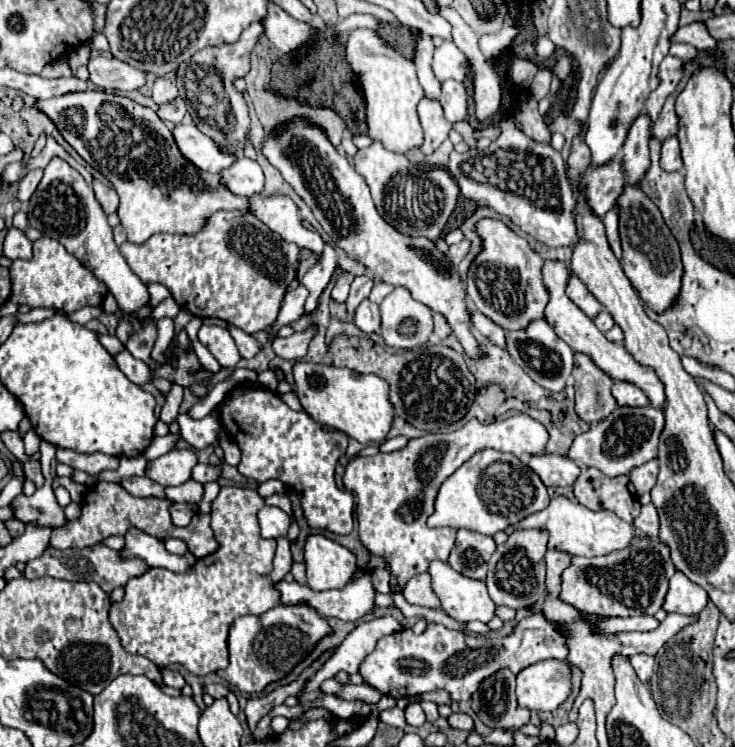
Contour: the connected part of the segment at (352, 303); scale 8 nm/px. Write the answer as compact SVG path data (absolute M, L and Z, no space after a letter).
M357 275L357 277L353 279L353 283L351 283L351 293L349 293L347 301L345 301L349 319L353 319L359 303L369 297L369 291L373 289L375 283L379 283L379 279L373 279L373 277L369 277L369 275Z

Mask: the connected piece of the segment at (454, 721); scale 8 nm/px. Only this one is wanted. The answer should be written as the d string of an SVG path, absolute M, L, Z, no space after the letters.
M453 713L447 721L449 721L449 725L453 729L465 729L465 731L473 729L473 719L469 715L465 715L465 713Z

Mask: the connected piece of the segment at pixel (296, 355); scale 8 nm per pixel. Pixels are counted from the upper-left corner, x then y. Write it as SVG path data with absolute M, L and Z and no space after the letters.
M313 329L305 331L305 333L295 333L291 337L275 337L273 339L273 351L277 357L281 359L289 359L289 361L297 361L301 357L305 357L307 353L307 345L309 339L313 337Z

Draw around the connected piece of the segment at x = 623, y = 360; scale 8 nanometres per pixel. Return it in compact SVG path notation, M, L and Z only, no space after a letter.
M547 259L543 263L543 285L549 291L549 303L545 307L545 313L553 313L553 331L573 349L573 351L583 351L589 353L591 359L595 361L595 365L599 369L603 369L609 377L613 377L615 381L629 381L637 387L643 389L643 393L649 397L651 405L655 409L665 409L665 385L661 383L661 379L657 377L657 373L651 367L645 367L641 363L635 361L635 357L617 343L611 343L603 337L603 333L595 327L595 323L565 295L565 279L567 279L567 265L559 259Z

